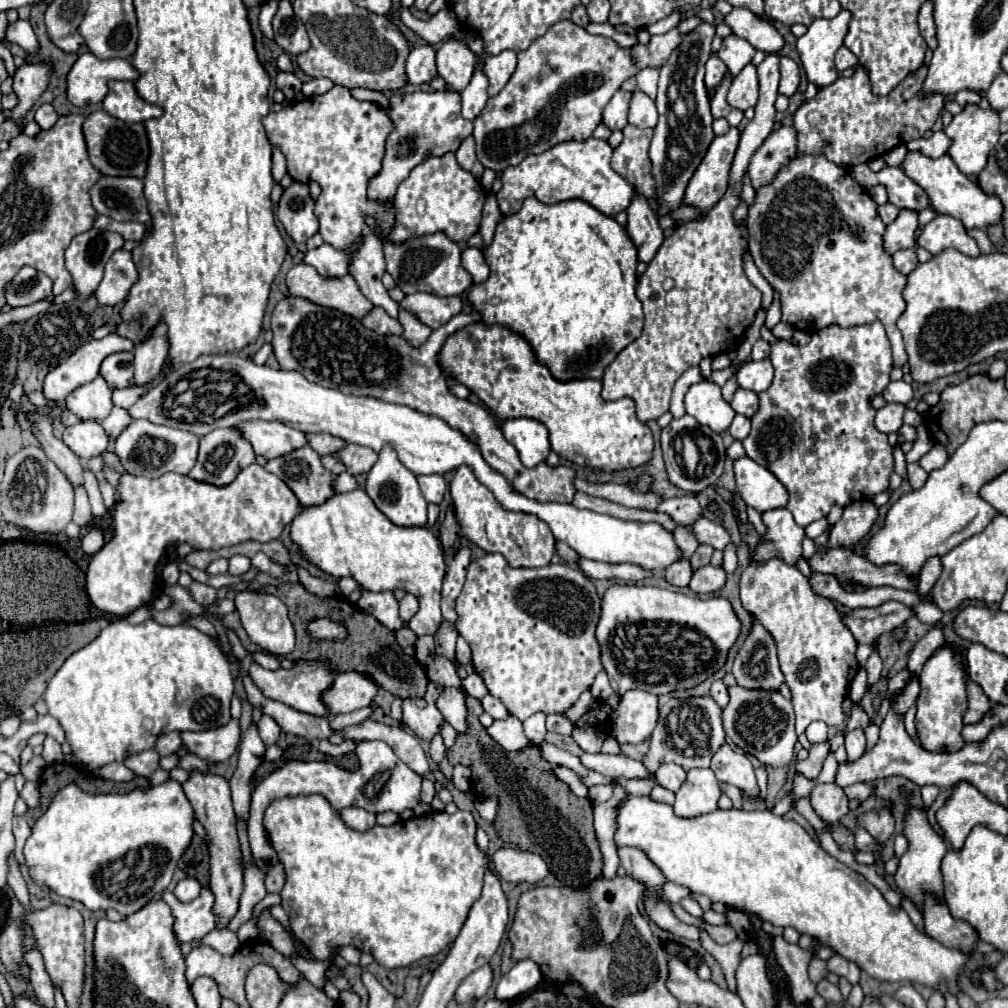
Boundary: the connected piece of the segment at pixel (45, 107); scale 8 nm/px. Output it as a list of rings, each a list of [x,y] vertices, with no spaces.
[[[43,103],[43,105],[35,111],[35,121],[39,123],[41,129],[51,129],[57,119],[59,119],[59,115],[57,115],[57,111],[53,109],[53,105],[49,105],[49,103]]]

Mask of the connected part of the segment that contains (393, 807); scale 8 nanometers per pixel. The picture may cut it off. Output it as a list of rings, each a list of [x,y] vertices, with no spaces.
[[[355,741],[355,753],[359,757],[359,769],[357,771],[345,771],[329,761],[289,761],[275,773],[271,773],[267,779],[263,779],[251,797],[251,817],[247,823],[249,831],[249,843],[251,853],[257,861],[257,865],[267,871],[271,865],[277,863],[277,855],[273,847],[265,839],[263,829],[263,813],[267,805],[279,797],[295,797],[295,795],[323,795],[333,809],[345,809],[345,807],[363,807],[369,813],[403,813],[405,809],[415,809],[419,803],[419,791],[421,791],[421,775],[417,775],[413,769],[409,769],[399,757],[395,757],[393,749],[383,741]]]

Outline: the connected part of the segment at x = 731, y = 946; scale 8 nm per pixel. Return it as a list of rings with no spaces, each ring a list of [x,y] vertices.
[[[707,933],[701,935],[701,945],[717,959],[717,963],[721,965],[723,973],[725,973],[725,981],[727,981],[727,987],[731,991],[735,991],[735,971],[741,963],[741,951],[743,951],[743,941],[741,939],[735,939],[727,945],[719,945],[715,943]]]

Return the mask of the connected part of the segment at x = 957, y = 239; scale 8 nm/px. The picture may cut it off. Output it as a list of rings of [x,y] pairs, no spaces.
[[[937,215],[925,229],[923,235],[917,241],[919,247],[927,249],[931,255],[941,253],[947,247],[955,247],[965,255],[979,255],[979,247],[975,243],[975,239],[971,239],[965,233],[965,227],[961,221],[957,221],[955,217],[949,215]]]

